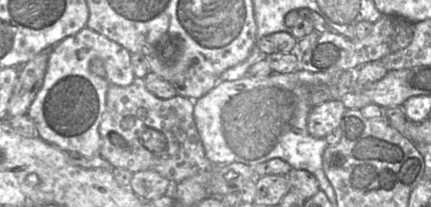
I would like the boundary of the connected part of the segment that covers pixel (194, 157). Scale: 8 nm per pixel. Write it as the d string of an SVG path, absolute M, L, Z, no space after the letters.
M135 77L132 84L126 87L120 87L117 85L110 85L106 95L106 110L103 114L102 121L99 125L99 134L101 137L101 148L100 148L100 156L107 160L111 167L113 168L123 168L131 171L132 173L136 173L139 171L152 170L158 172L163 177L169 179L173 184L177 184L189 177L192 177L200 172L210 169L214 166L206 157L205 150L198 133L195 120L194 120L194 101L190 100L187 97L176 95L170 99L160 99L150 91L147 90L145 81L142 78Z

